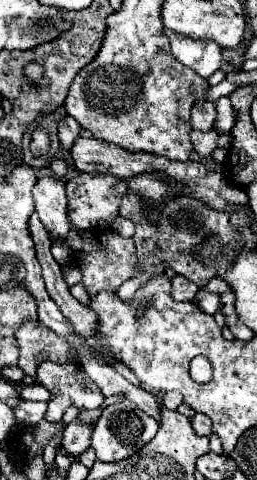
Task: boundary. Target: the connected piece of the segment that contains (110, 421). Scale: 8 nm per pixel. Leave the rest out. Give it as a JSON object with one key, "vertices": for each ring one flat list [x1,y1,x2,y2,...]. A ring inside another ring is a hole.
{"vertices":[[121,400,121,402,115,402,115,404,103,408,103,414,99,416,99,420,93,426,91,446,95,448,97,460,101,460,101,462,123,460,123,458,129,458,133,452,137,452,141,446,145,446,157,434,157,428,159,428,159,424,151,416,143,414,129,400]]}

